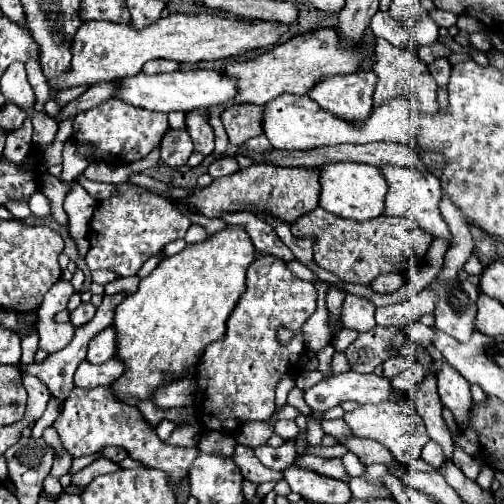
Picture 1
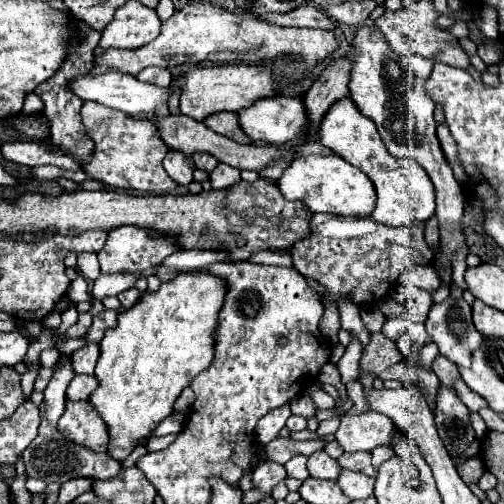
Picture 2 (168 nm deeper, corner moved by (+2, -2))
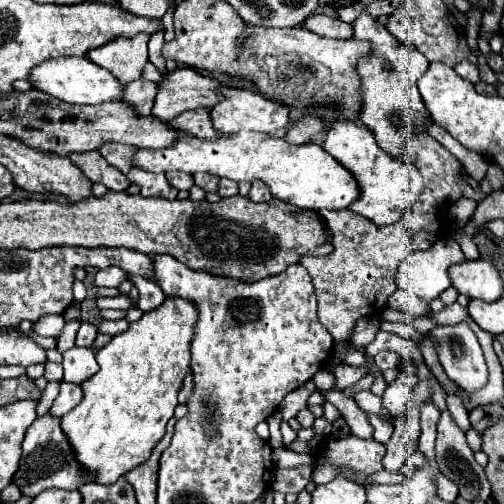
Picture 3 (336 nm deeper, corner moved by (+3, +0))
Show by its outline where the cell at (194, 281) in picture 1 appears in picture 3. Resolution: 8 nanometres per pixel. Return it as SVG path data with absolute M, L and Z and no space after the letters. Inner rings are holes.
M166 298L156 310L146 312L138 322L132 322L124 334L114 336L108 346L96 352L96 360L100 364L98 374L82 384L82 402L60 420L80 468L94 474L94 482L114 484L114 480L144 464L150 458L152 448L164 436L166 424L178 406L180 384L190 372L190 340L194 334L194 324L196 306L190 300Z

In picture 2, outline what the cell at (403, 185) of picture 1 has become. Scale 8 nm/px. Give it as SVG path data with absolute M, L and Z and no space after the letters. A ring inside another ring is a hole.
M349 96L339 98L339 102L331 104L319 126L319 140L321 144L329 146L337 156L345 158L371 178L377 190L377 208L371 218L379 224L407 226L413 220L427 222L435 216L435 188L427 172L417 162L391 156L377 134L375 122L363 116Z

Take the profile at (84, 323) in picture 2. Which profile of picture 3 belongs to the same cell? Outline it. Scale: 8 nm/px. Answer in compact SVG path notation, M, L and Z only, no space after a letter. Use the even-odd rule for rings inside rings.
M82 322L80 324L80 330L78 330L78 336L76 336L76 346L86 346L86 348L92 348L94 346L94 340L96 340L96 326L94 324L88 324L88 322Z

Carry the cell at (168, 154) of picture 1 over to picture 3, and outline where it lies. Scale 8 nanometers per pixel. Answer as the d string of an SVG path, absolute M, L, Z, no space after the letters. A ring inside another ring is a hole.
M174 172L174 174L168 174L168 182L178 188L178 190L190 190L194 186L194 180L190 174L184 174L184 172Z

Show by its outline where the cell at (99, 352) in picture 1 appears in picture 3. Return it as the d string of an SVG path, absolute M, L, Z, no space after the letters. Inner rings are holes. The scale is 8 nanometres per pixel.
M70 348L64 354L64 380L72 384L82 384L98 372L98 362L92 348Z

